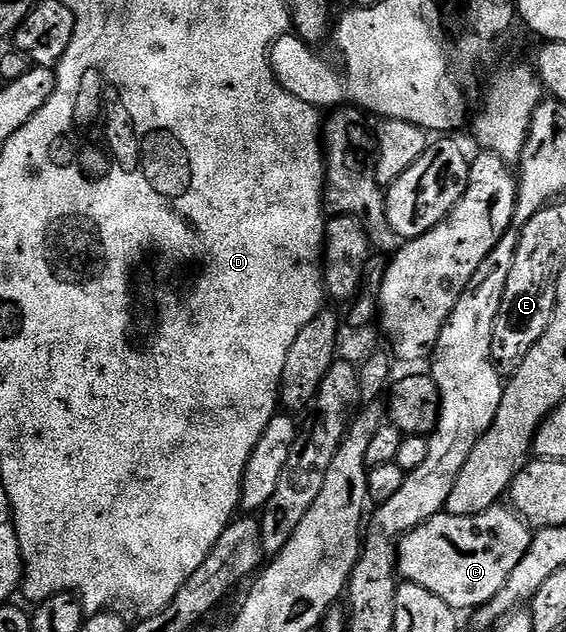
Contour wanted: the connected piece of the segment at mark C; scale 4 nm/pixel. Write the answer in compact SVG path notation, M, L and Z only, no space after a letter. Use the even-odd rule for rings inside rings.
M502 507L469 514L443 510L428 518L397 541L397 575L403 581L424 586L459 614L483 608L504 590L512 570L528 554L532 539L530 525L513 507Z

